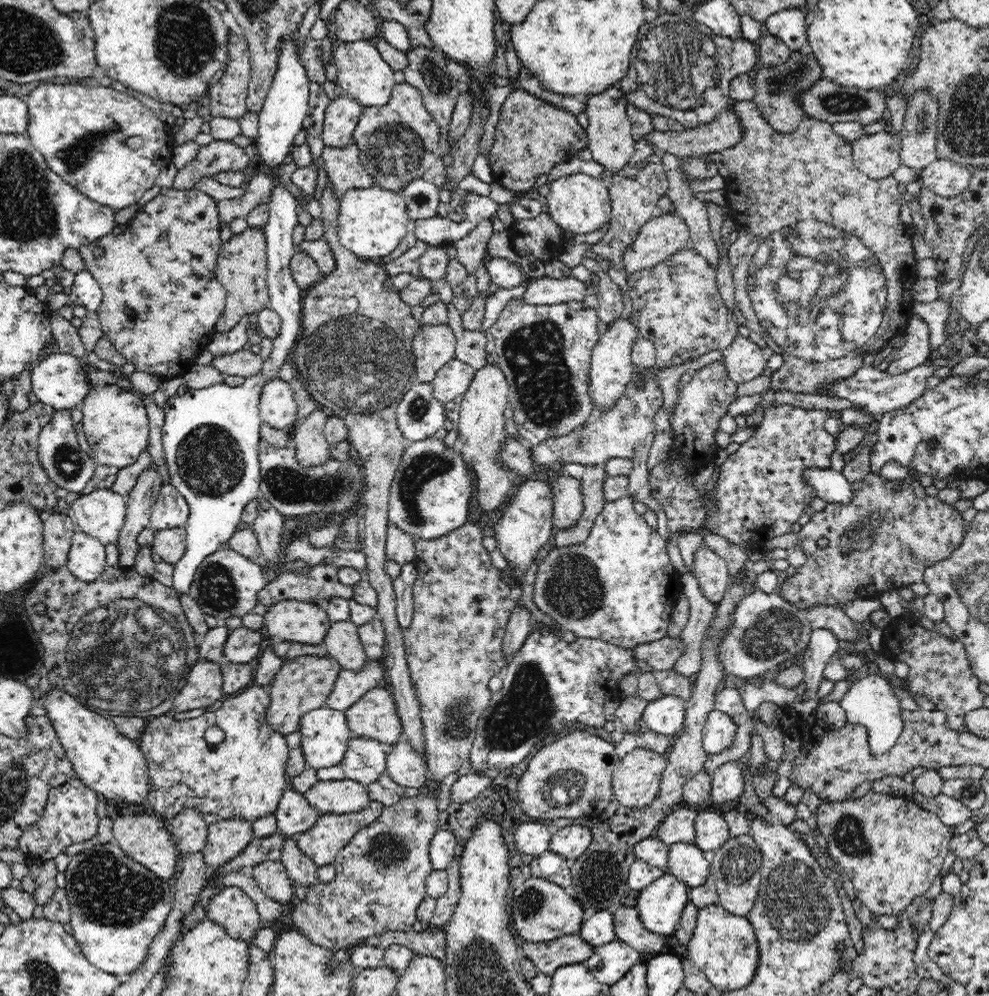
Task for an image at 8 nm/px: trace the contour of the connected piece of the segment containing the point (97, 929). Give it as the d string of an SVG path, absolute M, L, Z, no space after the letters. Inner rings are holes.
M114 842L95 844L72 855L66 871L66 894L71 911L72 936L78 941L86 958L100 971L125 979L134 974L148 958L150 944L164 928L173 910L174 886L151 870L128 858Z

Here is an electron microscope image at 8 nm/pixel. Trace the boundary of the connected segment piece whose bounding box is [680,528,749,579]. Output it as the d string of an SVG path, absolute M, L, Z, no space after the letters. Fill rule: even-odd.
M704 528L680 530L681 534L686 532L693 532L695 535L704 538L704 545L712 552L719 554L727 562L731 579L733 579L740 571L745 571L746 562L748 562L749 559L746 556L746 552L742 545L736 545L736 543L730 541L730 539L712 533Z

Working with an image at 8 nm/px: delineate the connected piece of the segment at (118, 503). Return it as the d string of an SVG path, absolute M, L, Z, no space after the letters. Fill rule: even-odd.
M96 489L78 497L70 514L76 530L97 538L103 545L115 544L125 523L126 496L112 489Z

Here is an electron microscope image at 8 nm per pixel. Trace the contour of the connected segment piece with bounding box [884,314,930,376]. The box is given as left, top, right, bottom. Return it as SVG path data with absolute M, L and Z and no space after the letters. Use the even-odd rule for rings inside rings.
M914 314L906 328L908 340L893 353L894 360L884 370L890 376L900 376L928 361L929 326Z

